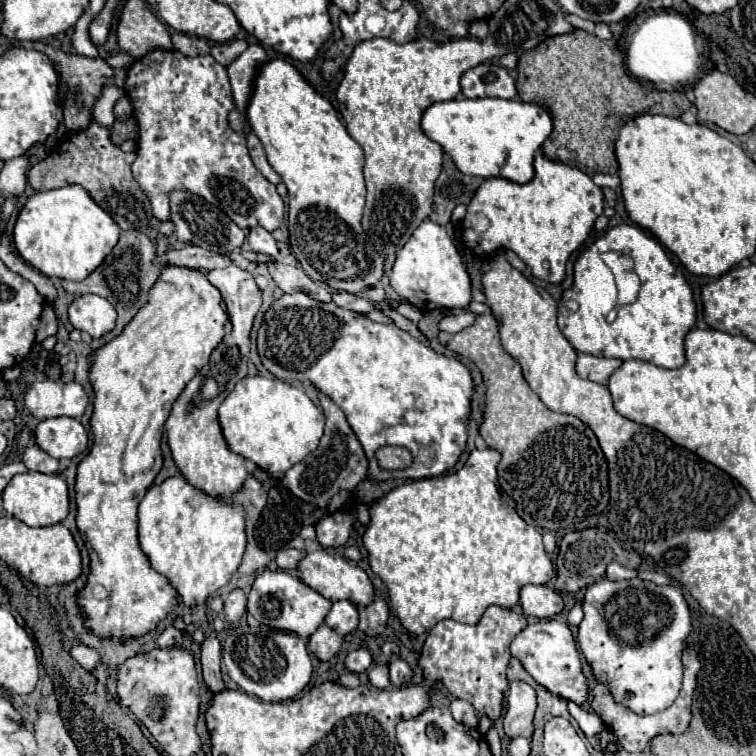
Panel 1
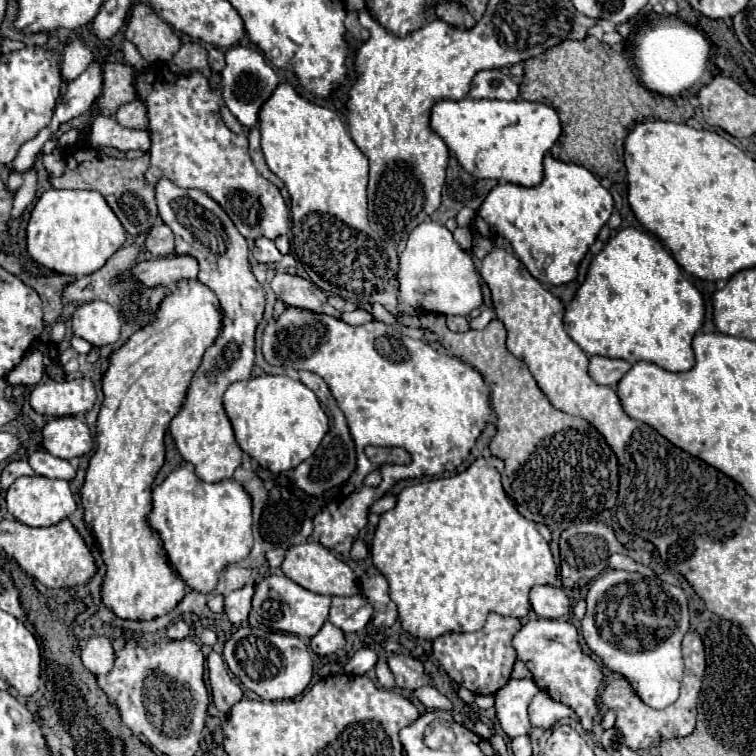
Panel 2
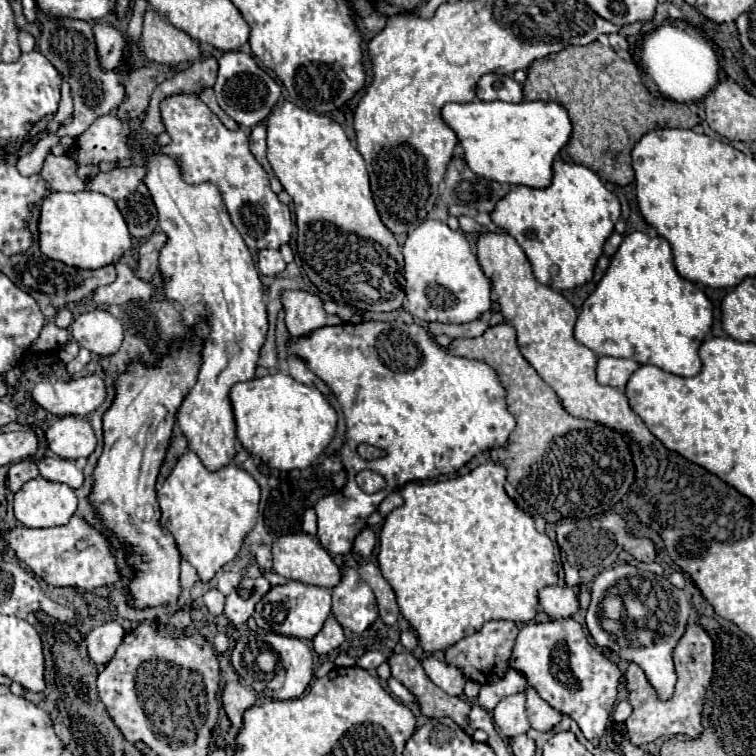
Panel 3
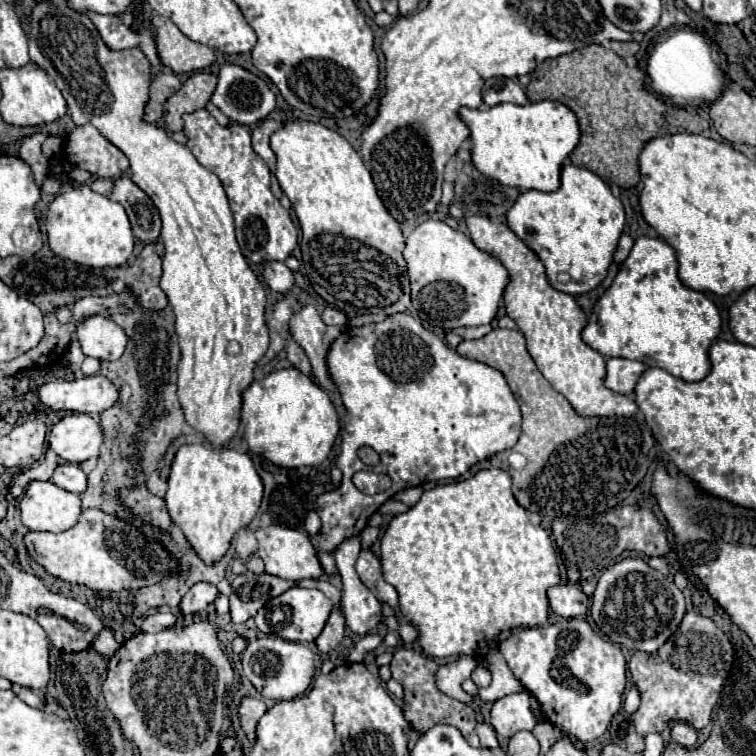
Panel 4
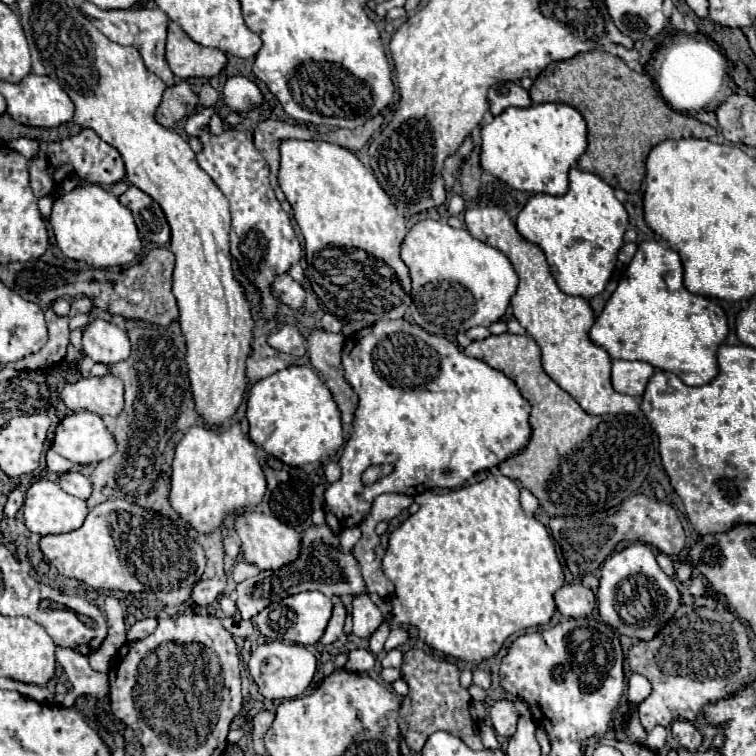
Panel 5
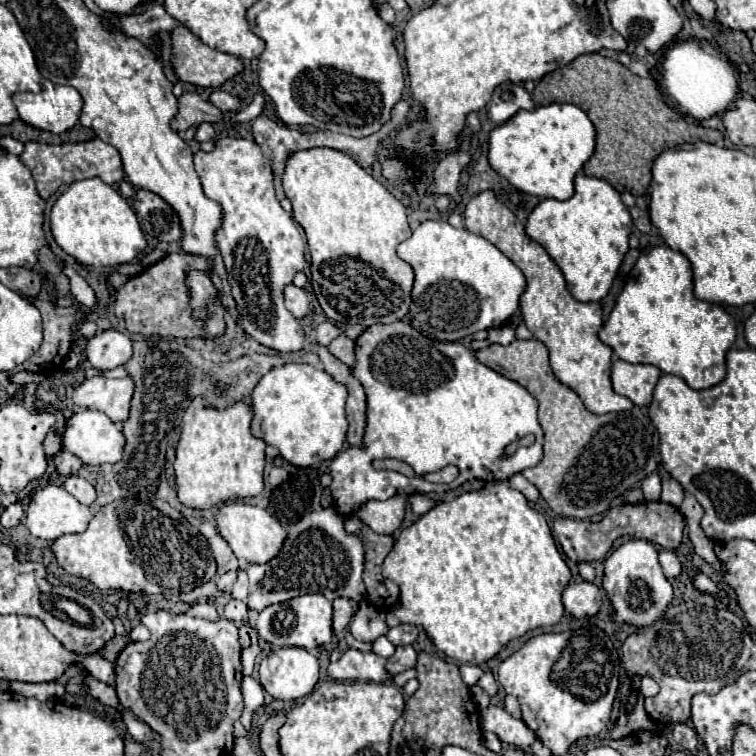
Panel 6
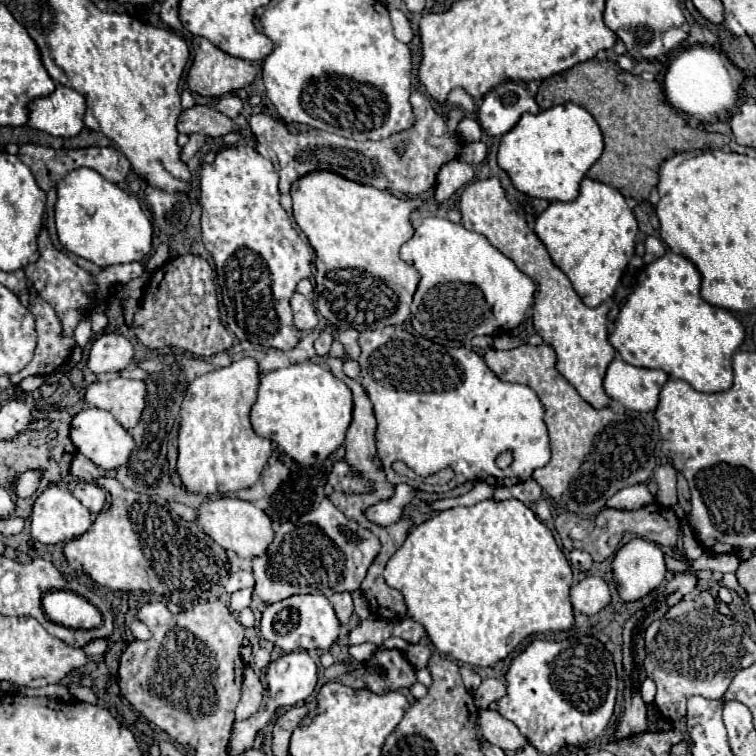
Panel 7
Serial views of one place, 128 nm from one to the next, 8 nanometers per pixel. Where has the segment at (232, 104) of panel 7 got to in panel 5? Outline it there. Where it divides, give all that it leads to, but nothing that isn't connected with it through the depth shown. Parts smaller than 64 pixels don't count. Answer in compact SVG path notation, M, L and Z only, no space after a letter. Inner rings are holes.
M204 84L198 92L198 98L200 98L200 106L196 110L202 110L202 108L208 108L208 106L214 106L218 104L220 100L220 94L210 86L210 84Z

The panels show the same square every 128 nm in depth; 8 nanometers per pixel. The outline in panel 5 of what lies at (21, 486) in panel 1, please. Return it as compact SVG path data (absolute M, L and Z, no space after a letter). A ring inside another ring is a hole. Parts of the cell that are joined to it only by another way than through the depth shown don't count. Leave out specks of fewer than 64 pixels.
M38 480L34 482L28 492L26 492L26 528L34 534L40 536L48 536L48 534L64 534L64 532L72 532L78 530L84 524L84 518L88 514L88 506L84 500L66 494L56 482L50 480Z

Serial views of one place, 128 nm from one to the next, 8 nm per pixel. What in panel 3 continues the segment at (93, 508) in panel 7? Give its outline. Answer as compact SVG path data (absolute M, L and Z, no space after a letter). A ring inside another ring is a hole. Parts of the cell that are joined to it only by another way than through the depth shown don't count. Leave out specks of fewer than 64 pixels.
M42 458L38 462L40 476L52 482L68 484L70 488L80 488L84 484L84 474L74 466L72 460L62 458Z

